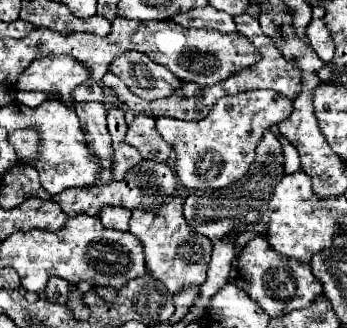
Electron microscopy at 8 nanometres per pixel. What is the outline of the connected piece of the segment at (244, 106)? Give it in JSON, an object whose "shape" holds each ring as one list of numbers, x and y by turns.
{"shape":[[250,90,226,96,202,120,156,118,156,128,176,152,178,180,192,190,226,188,238,182,254,162,254,148,264,130,282,122,292,112,292,100,274,90]]}

